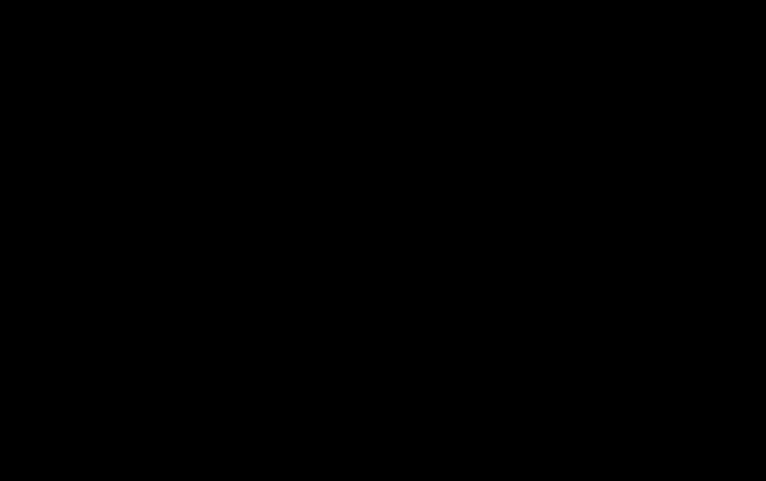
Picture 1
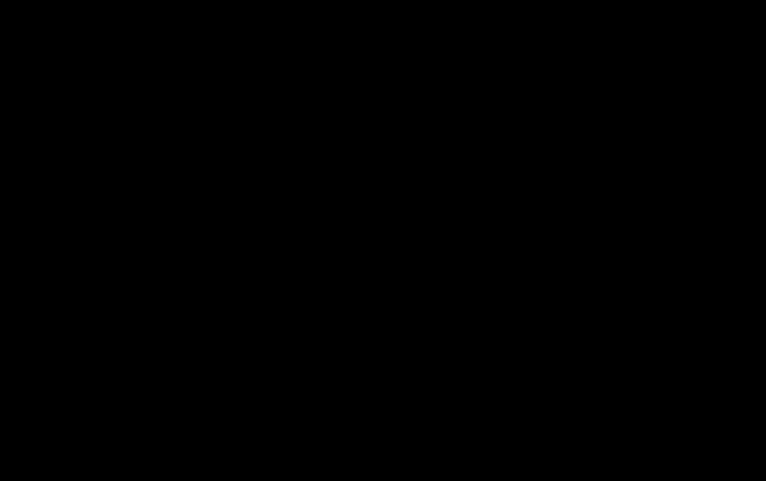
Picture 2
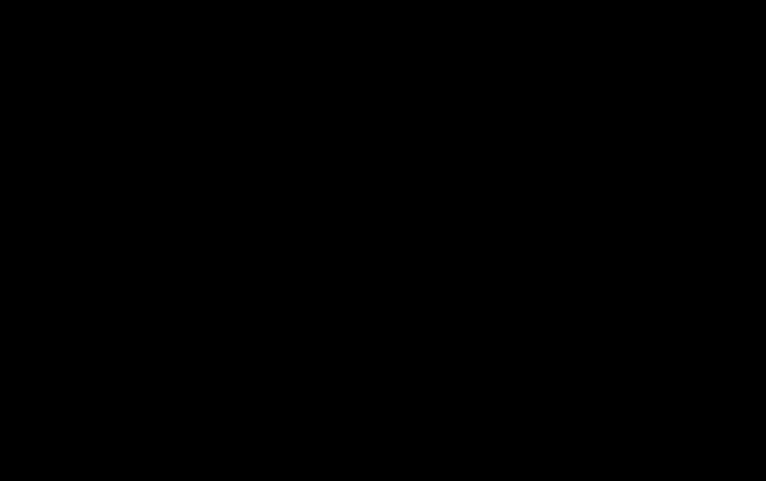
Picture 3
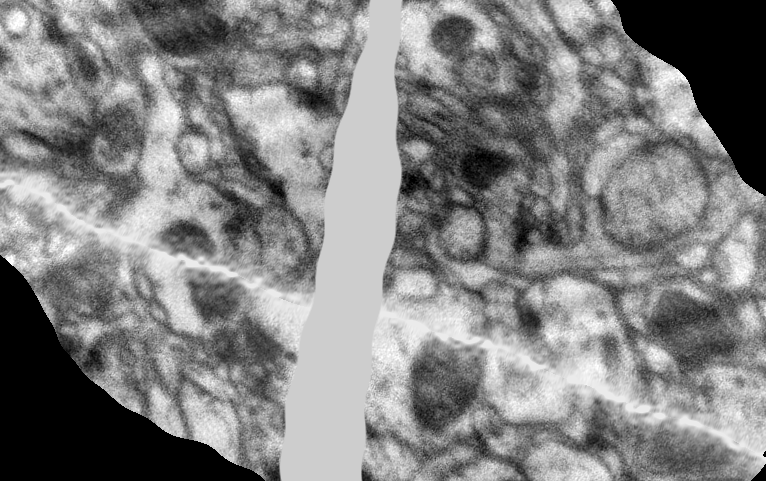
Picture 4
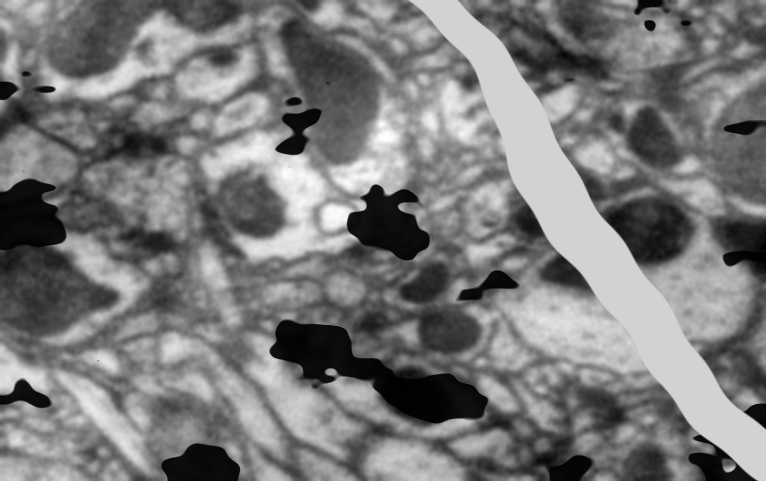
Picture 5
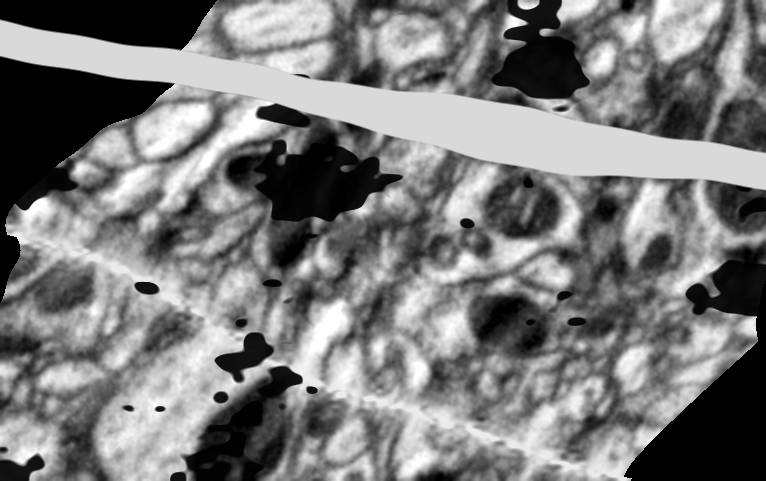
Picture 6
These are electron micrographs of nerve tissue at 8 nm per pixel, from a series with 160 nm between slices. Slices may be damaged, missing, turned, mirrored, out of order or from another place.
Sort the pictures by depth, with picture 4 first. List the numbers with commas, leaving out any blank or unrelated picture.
4, 6, 5

